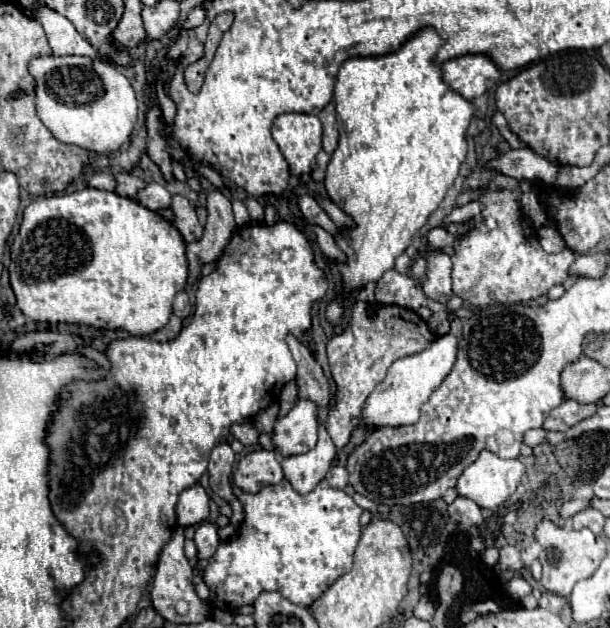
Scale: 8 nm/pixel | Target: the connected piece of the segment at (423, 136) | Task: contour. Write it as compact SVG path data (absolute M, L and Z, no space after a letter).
M426 26L422 30L418 30L414 36L410 36L398 50L394 52L388 52L388 54L382 54L382 56L356 56L356 58L348 58L340 72L338 72L338 80L336 80L336 88L334 88L334 106L336 106L336 114L338 114L338 130L340 130L340 144L338 148L334 150L332 158L330 158L330 164L328 164L328 170L326 170L326 190L328 190L328 196L334 204L338 204L346 214L352 216L352 220L356 222L356 228L354 230L342 230L340 236L336 236L336 242L338 246L344 250L346 254L346 262L344 264L338 264L338 270L342 274L342 282L344 282L344 288L346 290L356 290L356 288L362 288L366 282L378 282L382 278L382 274L390 268L394 268L394 258L398 254L402 254L412 236L426 224L428 216L438 208L438 204L442 202L442 198L446 196L446 190L454 184L456 176L460 172L460 166L462 162L466 160L466 152L468 152L468 142L466 142L466 130L476 114L476 106L466 100L464 96L460 96L458 92L454 92L446 82L444 82L444 74L442 74L442 68L434 62L436 58L436 52L440 50L440 46L444 44L444 40L438 36L438 32L432 28L432 26Z

